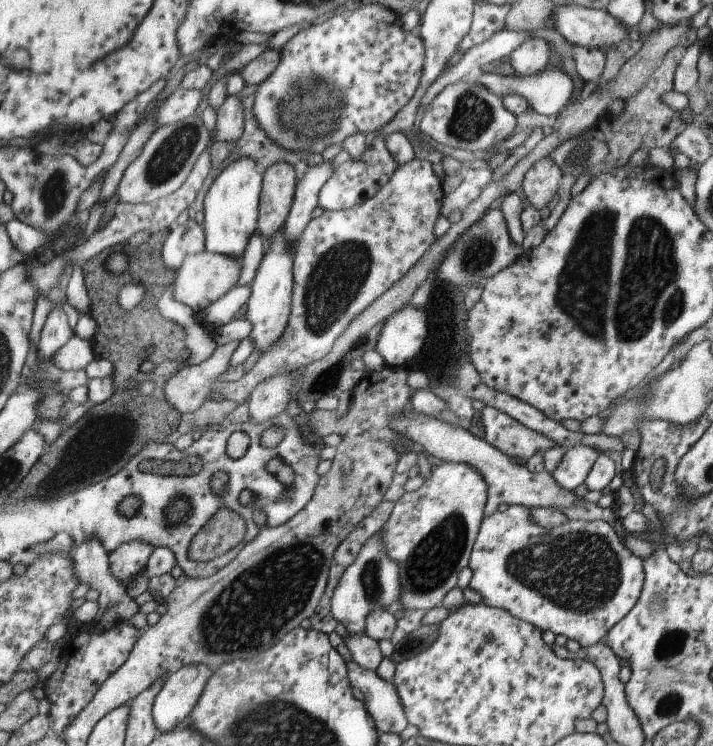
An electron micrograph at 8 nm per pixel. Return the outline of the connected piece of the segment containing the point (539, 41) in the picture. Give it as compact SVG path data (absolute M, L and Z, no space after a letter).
M530 37L510 54L514 75L524 76L544 70L551 56L549 43L540 37Z

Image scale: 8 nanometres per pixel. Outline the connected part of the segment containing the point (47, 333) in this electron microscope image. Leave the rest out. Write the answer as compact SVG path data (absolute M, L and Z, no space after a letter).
M55 306L46 318L38 342L38 358L46 364L53 362L52 356L74 336L62 307Z

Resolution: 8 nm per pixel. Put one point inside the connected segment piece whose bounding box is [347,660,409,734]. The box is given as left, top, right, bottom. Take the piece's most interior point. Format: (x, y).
(382, 701)

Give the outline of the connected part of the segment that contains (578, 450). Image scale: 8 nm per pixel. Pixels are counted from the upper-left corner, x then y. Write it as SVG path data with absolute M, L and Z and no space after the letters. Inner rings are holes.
M590 445L570 447L551 475L559 486L574 491L585 482L590 469L601 454L602 452Z

